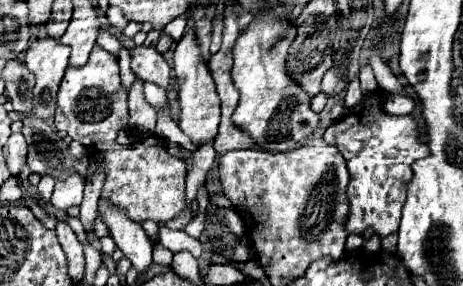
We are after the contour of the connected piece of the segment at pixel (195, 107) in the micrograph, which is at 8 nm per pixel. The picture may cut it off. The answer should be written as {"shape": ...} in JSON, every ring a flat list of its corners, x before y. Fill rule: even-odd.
{"shape":[[188,30,176,44,174,72,176,72,176,82,180,86,180,90,178,90,178,102,180,102,178,126,180,126,180,130,196,144,196,148,200,148,204,144,214,144,214,138,218,134,218,124,220,124,220,98,216,94,216,86,214,86,208,66,200,58,200,48,194,40,192,30]]}

